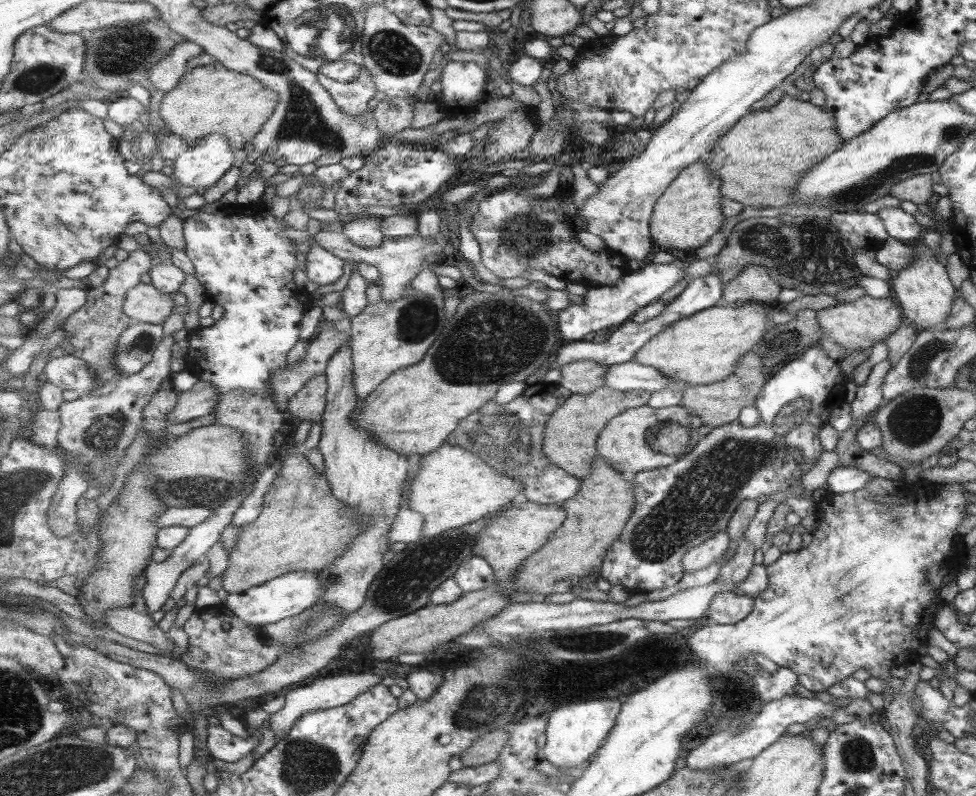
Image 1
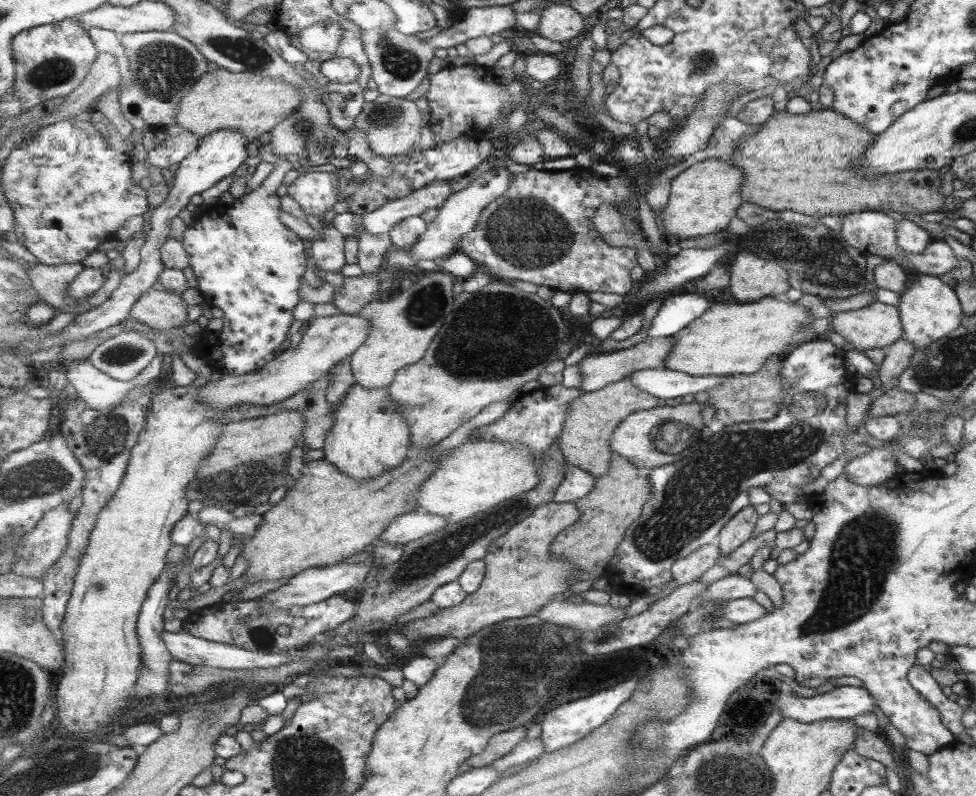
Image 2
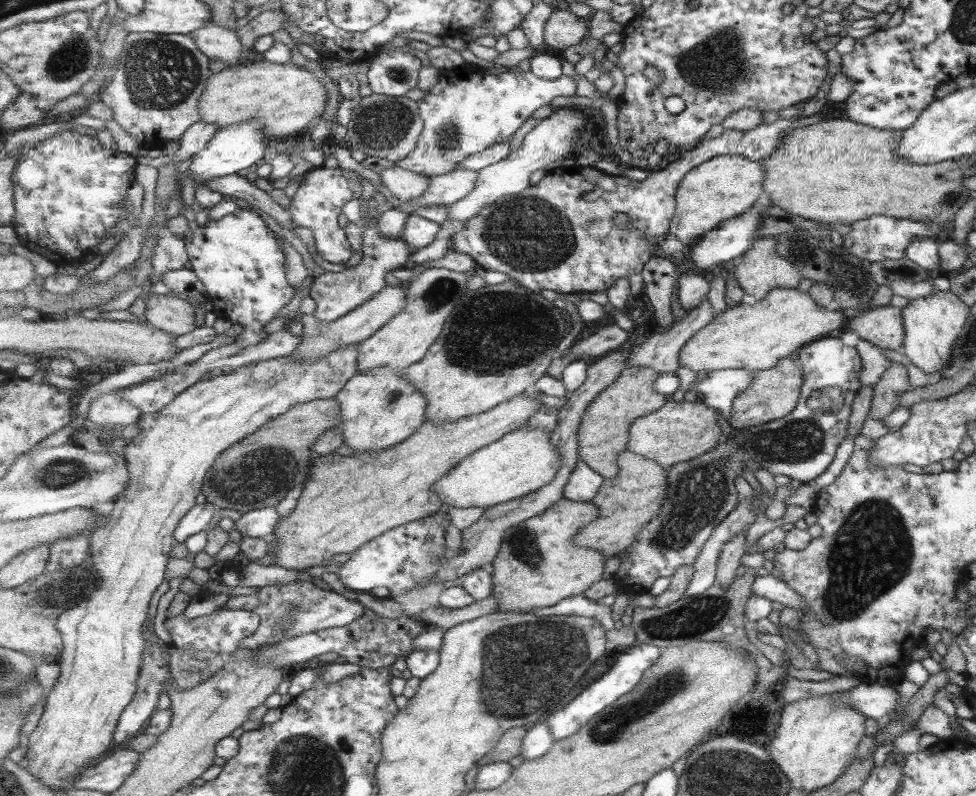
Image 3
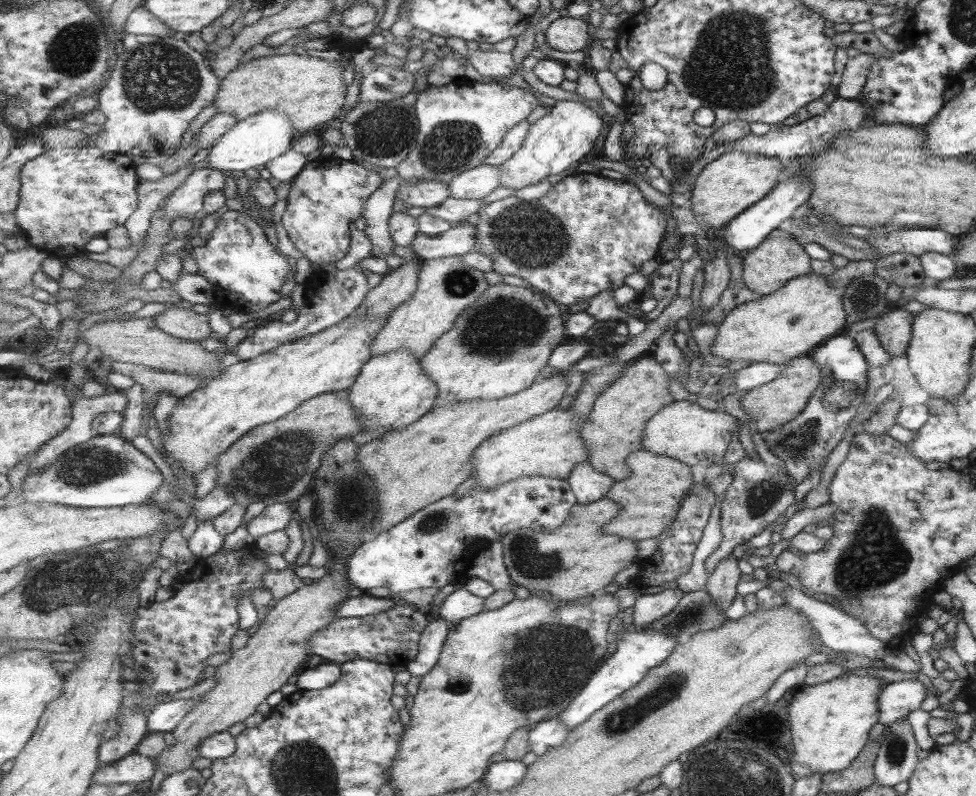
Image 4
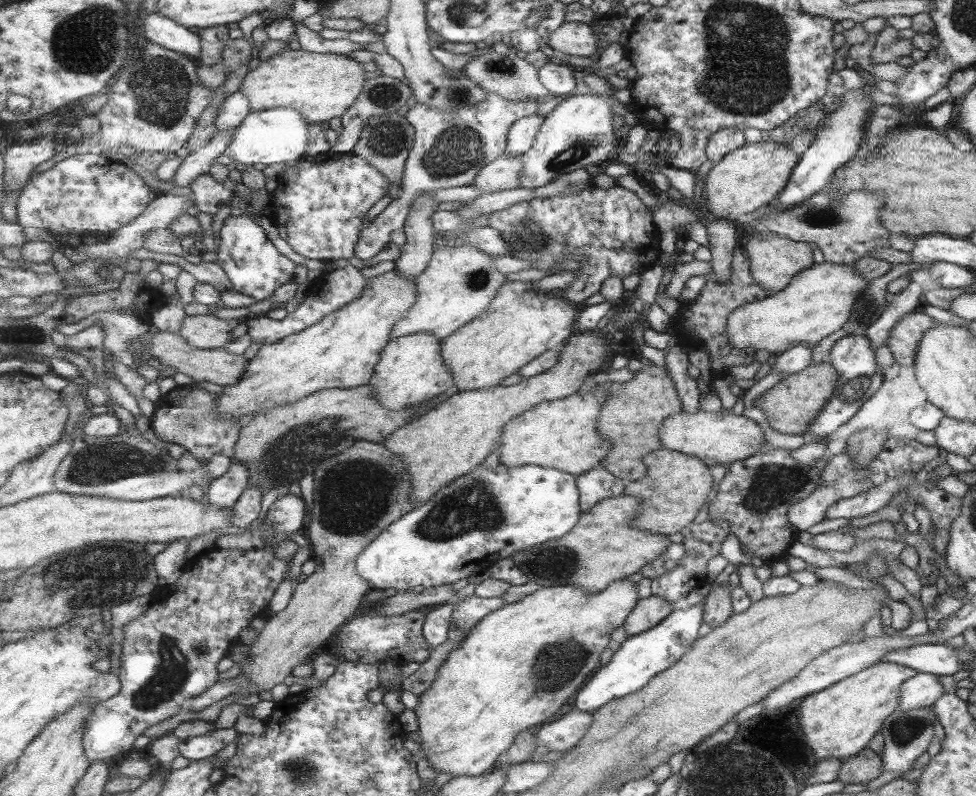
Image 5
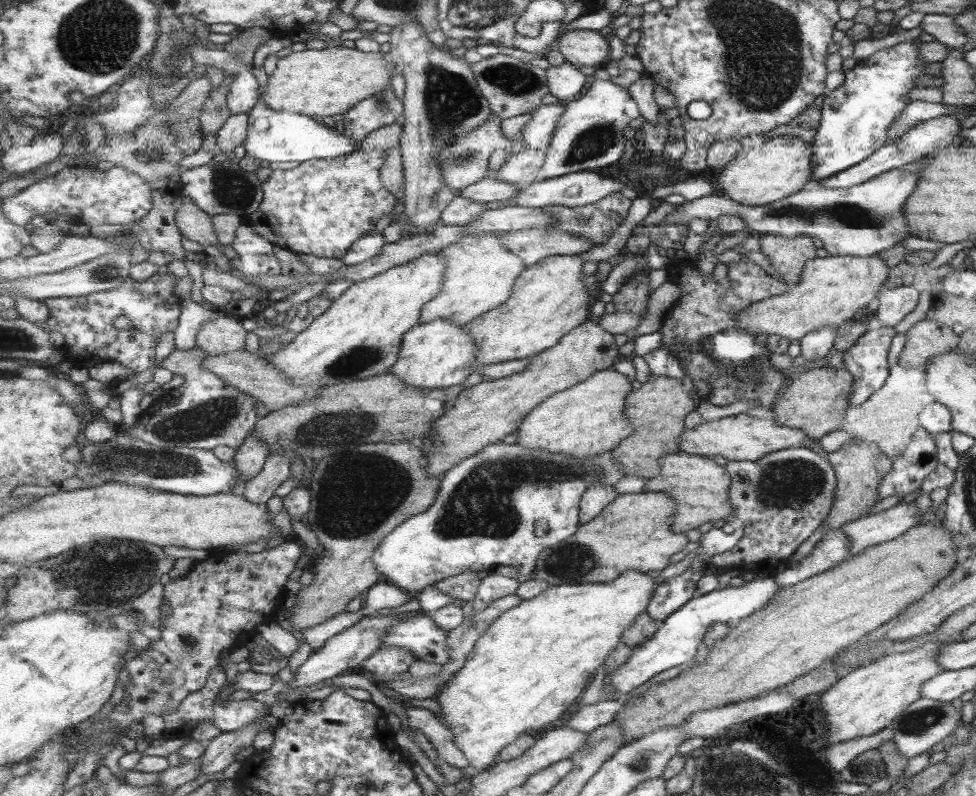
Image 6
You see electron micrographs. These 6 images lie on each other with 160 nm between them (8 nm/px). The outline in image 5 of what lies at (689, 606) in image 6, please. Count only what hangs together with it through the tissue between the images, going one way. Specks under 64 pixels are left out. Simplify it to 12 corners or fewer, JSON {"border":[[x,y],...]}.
{"border":[[704,601],[625,640],[578,693],[595,713],[695,647]]}

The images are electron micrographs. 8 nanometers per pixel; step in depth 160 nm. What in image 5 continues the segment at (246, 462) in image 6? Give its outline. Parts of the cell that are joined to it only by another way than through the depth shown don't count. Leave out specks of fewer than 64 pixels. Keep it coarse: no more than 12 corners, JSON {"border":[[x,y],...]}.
{"border":[[235,460],[205,497],[233,508],[249,487],[248,464]]}

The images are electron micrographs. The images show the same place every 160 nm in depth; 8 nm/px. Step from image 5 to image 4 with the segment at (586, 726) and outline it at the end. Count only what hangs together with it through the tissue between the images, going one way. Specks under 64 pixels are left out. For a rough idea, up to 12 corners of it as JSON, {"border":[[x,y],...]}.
{"border":[[559,716],[530,730],[540,757],[567,740],[570,728]]}

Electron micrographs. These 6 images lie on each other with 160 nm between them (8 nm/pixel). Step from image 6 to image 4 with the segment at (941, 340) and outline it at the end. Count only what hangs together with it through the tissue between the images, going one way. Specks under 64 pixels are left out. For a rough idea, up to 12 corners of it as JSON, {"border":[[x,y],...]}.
{"border":[[902,308],[871,329],[891,359],[906,354],[914,315]]}

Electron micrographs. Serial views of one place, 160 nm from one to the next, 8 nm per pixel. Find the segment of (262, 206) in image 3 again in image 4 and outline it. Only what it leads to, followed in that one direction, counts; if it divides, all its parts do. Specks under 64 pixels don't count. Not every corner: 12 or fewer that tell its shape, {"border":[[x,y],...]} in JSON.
{"border":[[196,169],[165,202],[174,222],[201,212],[205,196],[225,188],[225,176]]}

